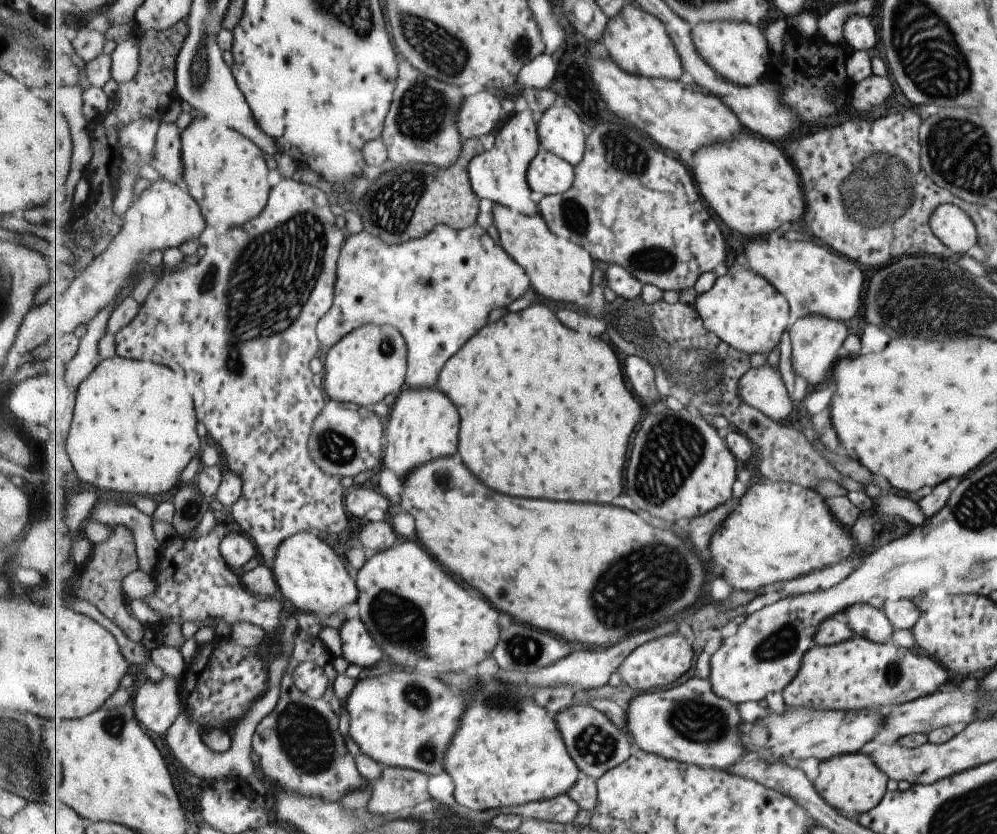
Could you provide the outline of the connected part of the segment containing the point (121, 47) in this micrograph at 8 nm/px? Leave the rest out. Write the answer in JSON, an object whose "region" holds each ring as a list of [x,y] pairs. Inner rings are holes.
{"region":[[[138,30],[133,36],[129,37],[125,42],[116,45],[114,51],[110,54],[112,79],[118,84],[129,82],[136,72],[136,59],[140,52],[138,48]]]}

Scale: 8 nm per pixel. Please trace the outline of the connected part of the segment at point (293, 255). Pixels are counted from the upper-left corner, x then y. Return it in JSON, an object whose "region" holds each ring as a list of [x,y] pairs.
{"region":[[[283,178],[280,183],[272,187],[268,200],[269,208],[265,207],[265,212],[261,212],[261,216],[257,220],[251,220],[253,224],[247,222],[231,230],[229,234],[233,236],[233,240],[223,250],[219,250],[219,256],[217,256],[215,246],[207,246],[207,254],[199,264],[189,265],[181,271],[171,270],[169,275],[163,276],[161,280],[157,281],[155,288],[147,296],[147,300],[141,304],[142,307],[137,318],[116,334],[117,356],[121,356],[125,360],[135,360],[147,368],[167,366],[175,372],[177,380],[191,392],[193,402],[196,403],[199,422],[205,424],[208,434],[223,450],[229,470],[237,473],[244,480],[244,494],[229,512],[242,527],[242,530],[252,537],[259,548],[259,555],[266,560],[267,566],[271,567],[280,546],[298,532],[309,531],[322,535],[330,532],[331,534],[341,534],[349,524],[348,510],[344,503],[344,488],[341,486],[342,477],[334,477],[325,472],[316,463],[315,457],[311,454],[311,448],[308,446],[308,440],[312,436],[312,426],[319,419],[320,412],[324,411],[325,403],[328,402],[327,394],[323,389],[319,389],[313,384],[315,376],[313,376],[313,370],[309,364],[319,354],[319,350],[322,350],[316,328],[320,320],[332,310],[333,303],[335,303],[333,292],[335,292],[335,280],[339,278],[337,260],[339,260],[343,244],[345,244],[345,232],[341,228],[337,228],[337,216],[331,212],[331,208],[333,210],[339,208],[338,202],[329,202],[329,200],[330,198],[325,196],[325,192],[315,186]]]}

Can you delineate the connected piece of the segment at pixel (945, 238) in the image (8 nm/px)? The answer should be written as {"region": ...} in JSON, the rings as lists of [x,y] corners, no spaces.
{"region":[[[952,204],[937,205],[929,217],[931,232],[951,254],[960,256],[976,243],[976,230],[971,219]]]}

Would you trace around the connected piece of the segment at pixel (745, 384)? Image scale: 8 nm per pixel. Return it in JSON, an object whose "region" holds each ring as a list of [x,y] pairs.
{"region":[[[764,364],[741,379],[741,396],[770,419],[782,421],[793,412],[793,401],[779,368]]]}

